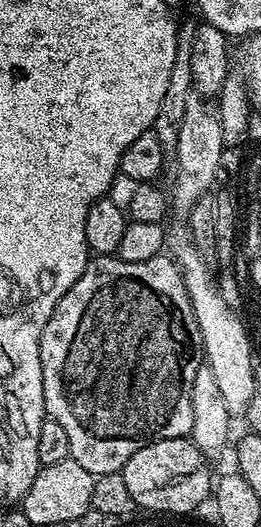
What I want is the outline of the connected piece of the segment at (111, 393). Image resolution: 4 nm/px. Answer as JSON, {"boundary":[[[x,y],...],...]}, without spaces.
{"boundary":[[[164,253],[156,254],[151,260],[139,260],[139,264],[131,264],[116,256],[94,257],[87,264],[83,276],[79,276],[79,280],[71,284],[63,300],[55,304],[55,312],[51,312],[51,320],[47,320],[47,328],[43,328],[43,336],[39,340],[39,360],[43,364],[45,413],[48,417],[59,420],[59,425],[67,432],[67,440],[71,444],[70,458],[75,460],[75,464],[87,468],[87,472],[94,476],[118,473],[127,464],[127,460],[131,460],[131,456],[139,452],[139,448],[155,440],[184,438],[192,432],[192,385],[195,384],[197,370],[203,366],[203,351],[199,345],[197,321],[193,318],[191,300],[183,284],[181,269],[172,257]]]}

